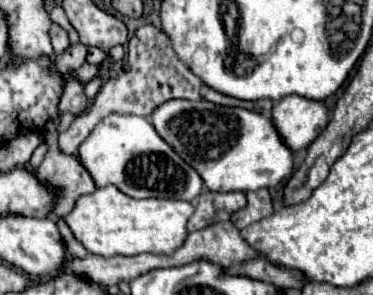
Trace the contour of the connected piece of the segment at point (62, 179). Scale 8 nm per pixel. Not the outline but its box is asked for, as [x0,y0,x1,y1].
[36,119,96,219]

